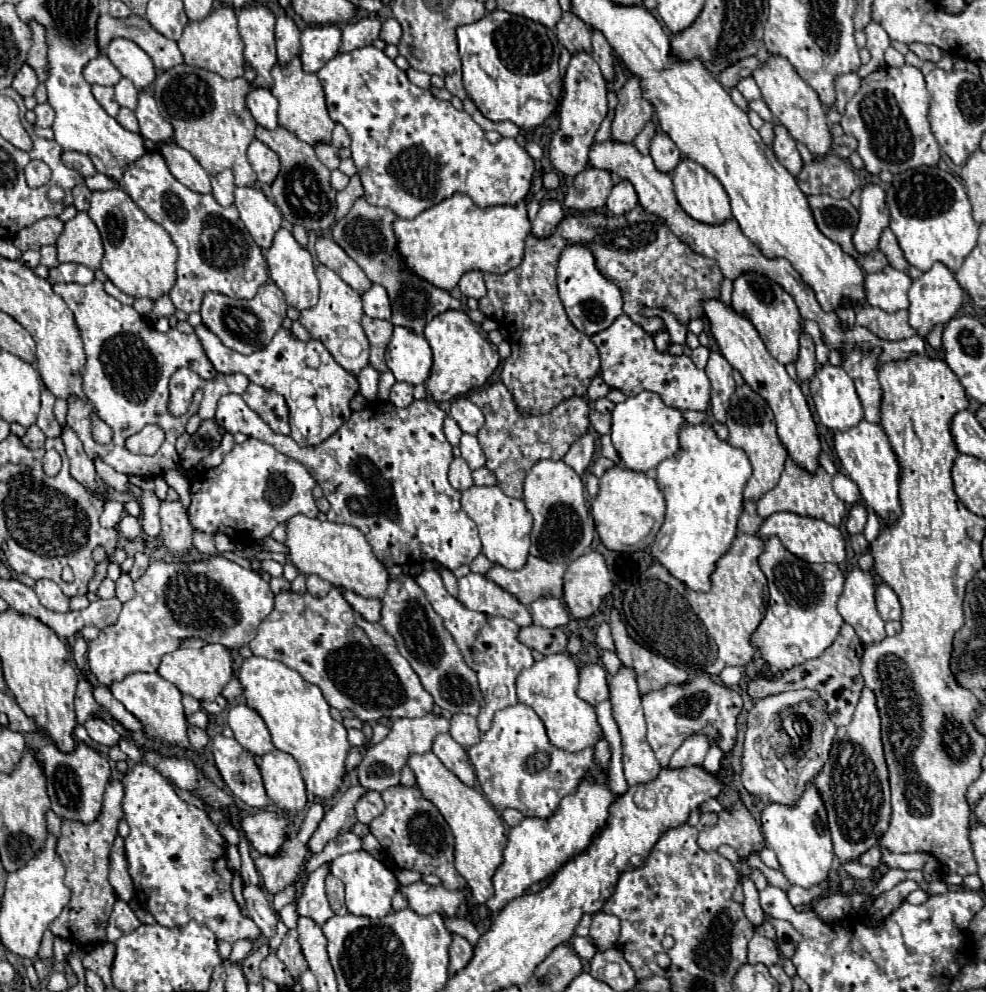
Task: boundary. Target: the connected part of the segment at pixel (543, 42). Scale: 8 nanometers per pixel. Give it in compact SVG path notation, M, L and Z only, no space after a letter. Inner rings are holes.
M493 10L485 18L465 24L456 29L458 51L462 63L462 79L469 98L489 120L501 122L509 120L519 128L533 130L541 126L549 114L557 108L561 94L559 78L559 44L553 42L553 36L543 24L537 24L523 16L513 16L505 10Z

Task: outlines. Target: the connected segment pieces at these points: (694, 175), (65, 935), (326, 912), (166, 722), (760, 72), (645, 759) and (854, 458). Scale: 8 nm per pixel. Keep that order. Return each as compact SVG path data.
M683 158L673 172L673 186L681 208L693 220L703 224L723 224L733 218L725 188L697 162Z
M111 780L105 788L103 808L97 820L91 824L83 824L77 820L63 820L61 836L57 842L57 854L61 856L67 870L65 886L71 890L71 900L57 916L57 920L49 924L49 930L63 940L79 944L85 952L91 952L99 944L105 944L105 926L117 900L115 890L107 880L107 872L109 872L109 852L117 836L117 824L125 816L121 802L123 802L123 784L121 780Z
M331 862L319 866L315 872L309 874L307 884L297 900L297 914L315 920L319 926L323 926L331 916L333 910L327 902L327 894L325 894L325 876L331 870Z
M145 672L129 674L121 682L113 682L109 686L109 690L119 702L123 702L123 706L133 716L137 716L141 720L141 724L145 726L147 738L159 738L161 742L167 742L171 746L181 746L181 748L189 746L187 720L185 720L183 706L181 706L181 692L177 688L173 688L173 684L163 680L157 672L153 672L153 674L145 674Z
M771 56L767 62L763 62L761 68L757 68L753 72L753 78L757 82L757 86L761 88L763 100L769 106L769 110L773 112L773 116L789 130L789 134L803 142L809 152L815 156L815 160L825 160L825 156L831 150L831 132L827 126L827 118L825 118L825 108L817 96L817 92L813 92L813 88L809 88L809 84L805 84L805 80L801 80L801 76L797 76L797 72L793 72L793 66L789 64L789 60L785 60L783 56Z
M621 666L621 670L615 676L611 676L609 690L611 690L613 714L615 714L615 720L619 724L621 736L623 736L623 766L625 766L627 784L629 786L647 784L647 782L657 778L661 766L659 766L653 750L649 748L649 744L645 740L645 718L643 718L643 708L641 708L641 694L637 690L635 670L631 670L627 666Z
M861 420L857 426L835 434L835 450L845 472L859 486L865 506L871 508L885 526L891 526L901 516L901 502L899 502L901 468L883 426Z

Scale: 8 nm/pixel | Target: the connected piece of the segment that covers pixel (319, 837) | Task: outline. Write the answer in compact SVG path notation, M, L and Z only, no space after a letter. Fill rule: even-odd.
M355 784L345 794L339 796L335 806L323 816L323 820L319 822L315 834L309 840L309 848L311 848L313 854L321 852L323 846L327 844L327 840L337 838L341 832L347 832L357 824L353 808L355 808L357 800L365 794L367 794L367 788L363 788L361 784Z

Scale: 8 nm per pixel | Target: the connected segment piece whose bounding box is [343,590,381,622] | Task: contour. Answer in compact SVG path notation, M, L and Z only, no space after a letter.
M351 590L345 592L343 596L345 596L345 600L349 600L349 604L353 604L353 608L357 608L357 612L361 612L361 616L365 616L365 620L369 620L369 622L381 620L381 600L363 598Z

